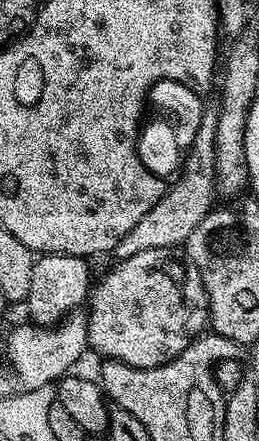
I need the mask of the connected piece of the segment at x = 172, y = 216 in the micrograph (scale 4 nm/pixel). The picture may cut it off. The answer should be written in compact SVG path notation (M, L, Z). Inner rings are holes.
M205 114L198 131L194 134L193 144L190 145L184 163L175 176L176 184L165 190L164 196L118 241L114 255L117 260L126 257L134 257L134 253L142 253L142 249L154 249L155 247L179 248L194 233L198 221L207 217L208 212L213 210L218 199L218 188L216 186L216 115Z

